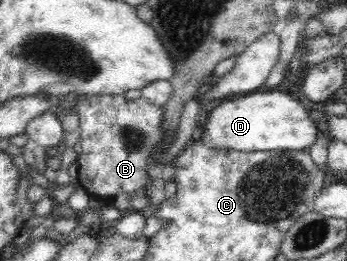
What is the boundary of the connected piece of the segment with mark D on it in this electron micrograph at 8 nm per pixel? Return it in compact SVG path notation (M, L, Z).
M261 89L248 96L227 99L214 107L197 136L199 142L210 149L268 153L309 150L318 132L310 114L288 93Z

